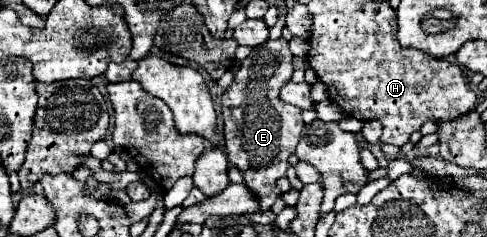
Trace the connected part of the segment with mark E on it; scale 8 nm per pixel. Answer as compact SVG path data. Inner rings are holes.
M267 39L263 45L257 45L251 49L251 55L243 59L239 71L235 73L233 85L223 93L223 121L225 121L225 147L227 147L227 157L229 161L243 171L245 175L245 185L261 199L261 209L267 211L275 199L281 195L281 191L275 187L275 181L283 177L289 169L289 155L295 153L295 147L299 143L301 131L305 127L301 119L301 109L287 105L279 99L279 89L285 81L291 79L293 73L293 55L289 51L289 43L281 39Z

